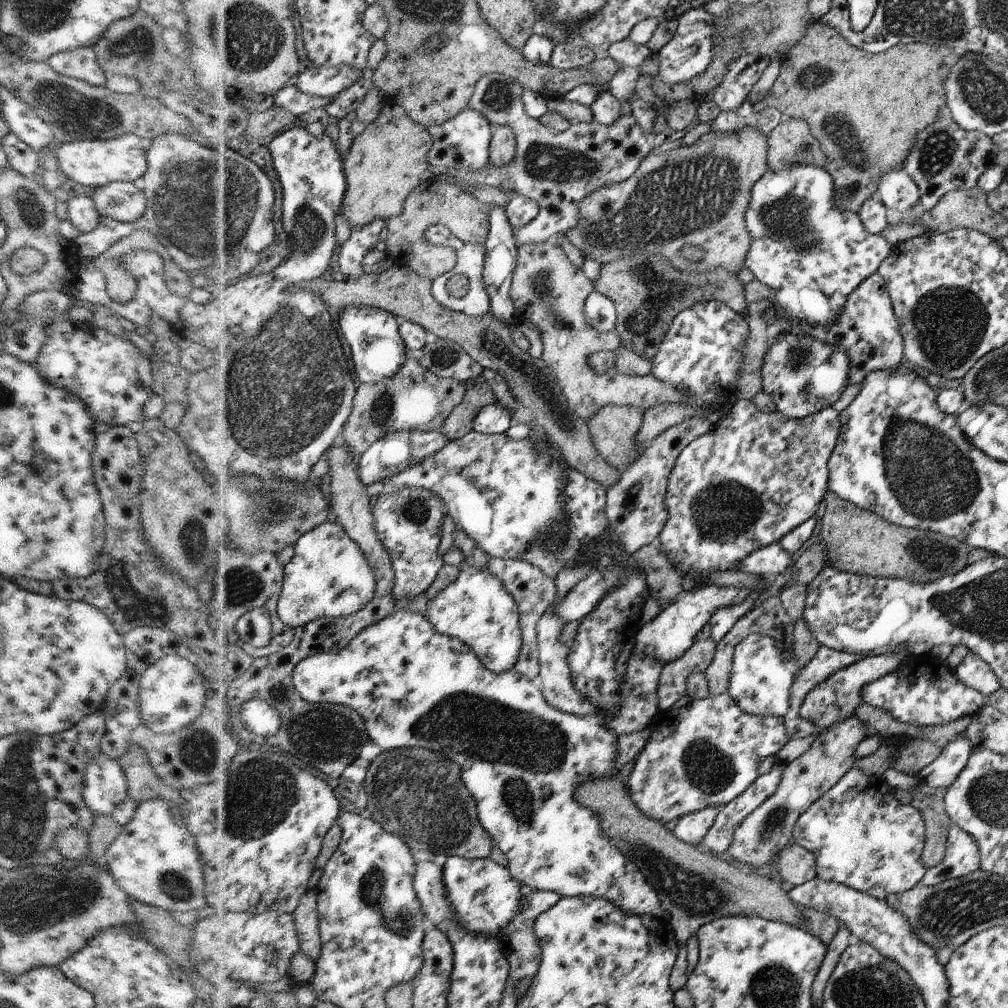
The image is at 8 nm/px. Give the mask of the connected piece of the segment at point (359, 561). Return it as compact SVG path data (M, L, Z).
M326 522L305 534L297 544L297 555L285 570L285 587L279 602L281 620L295 629L324 617L349 617L360 612L376 598L378 576L371 567L361 546L348 534L347 528L340 522Z

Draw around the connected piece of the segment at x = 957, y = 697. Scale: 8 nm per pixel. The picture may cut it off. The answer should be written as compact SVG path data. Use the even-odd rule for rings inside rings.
M932 654L922 657L908 658L906 664L902 664L890 674L867 684L867 689L863 690L863 699L870 706L884 708L892 713L894 718L908 724L917 724L918 726L934 726L935 724L948 724L964 716L973 717L973 714L979 713L980 709L987 704L986 696L980 691L967 687L955 673L952 667L946 664L946 661L940 661Z

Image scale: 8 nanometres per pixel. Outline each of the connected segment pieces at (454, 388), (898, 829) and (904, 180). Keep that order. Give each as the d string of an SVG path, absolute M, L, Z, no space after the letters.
M410 359L398 376L380 385L362 384L355 399L355 410L341 439L357 459L371 446L394 431L434 428L442 431L451 414L464 402L465 382L446 378L428 370L419 360Z
M852 767L827 793L824 793L798 818L793 840L815 856L817 876L825 881L840 883L874 898L886 899L893 894L914 889L926 876L920 854L924 848L924 820L917 808L900 804L884 782L884 776L863 774Z
M906 169L889 171L879 182L877 194L884 206L890 210L906 212L916 206L919 201L919 187Z

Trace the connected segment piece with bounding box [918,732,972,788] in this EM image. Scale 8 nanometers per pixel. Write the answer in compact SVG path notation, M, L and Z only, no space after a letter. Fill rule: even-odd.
M965 736L949 742L926 768L923 768L918 777L930 787L950 788L955 778L966 766L972 748L969 740Z

